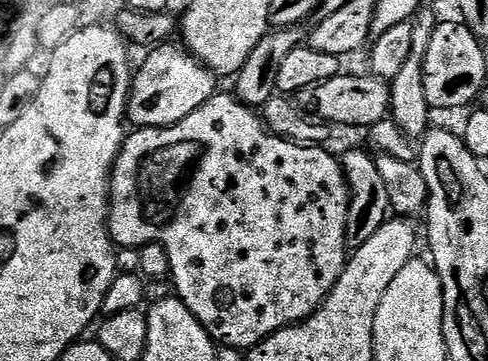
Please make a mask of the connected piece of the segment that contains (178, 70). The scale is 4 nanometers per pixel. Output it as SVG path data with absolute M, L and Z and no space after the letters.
M165 44L149 49L147 51L148 59L141 64L140 70L138 66L135 71L132 91L127 95L129 103L134 104L134 108L129 109L126 115L127 121L131 125L133 122L133 127L162 130L166 126L178 124L182 120L186 120L186 116L190 116L190 112L202 108L202 104L206 104L211 100L213 94L217 93L217 79L212 71L207 70L201 62L197 62L185 49L179 48L180 50L178 50L172 45Z

